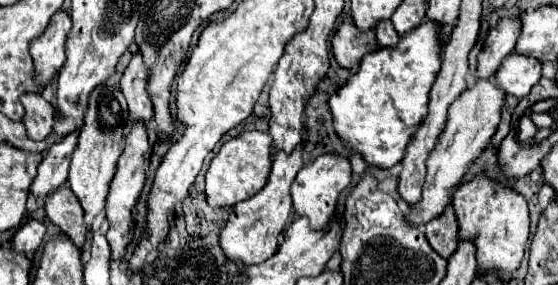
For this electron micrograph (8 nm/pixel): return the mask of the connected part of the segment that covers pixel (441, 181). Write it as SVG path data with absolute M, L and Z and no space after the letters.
M480 80L474 88L468 88L448 108L446 126L444 126L432 154L426 160L428 174L426 174L426 180L422 186L422 200L420 200L420 204L410 206L410 212L406 216L406 220L412 226L428 224L432 218L436 218L444 212L444 208L450 204L450 190L456 190L460 186L460 180L468 172L470 164L488 148L490 138L498 128L502 106L504 106L504 92L500 92L500 88L488 80Z

